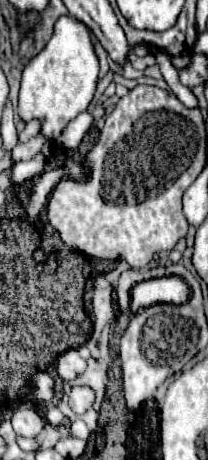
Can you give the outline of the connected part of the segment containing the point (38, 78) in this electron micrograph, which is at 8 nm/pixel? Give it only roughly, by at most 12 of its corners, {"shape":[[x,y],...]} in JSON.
{"shape":[[61,17],[23,71],[21,121],[59,137],[89,107],[99,63],[89,29]]}

